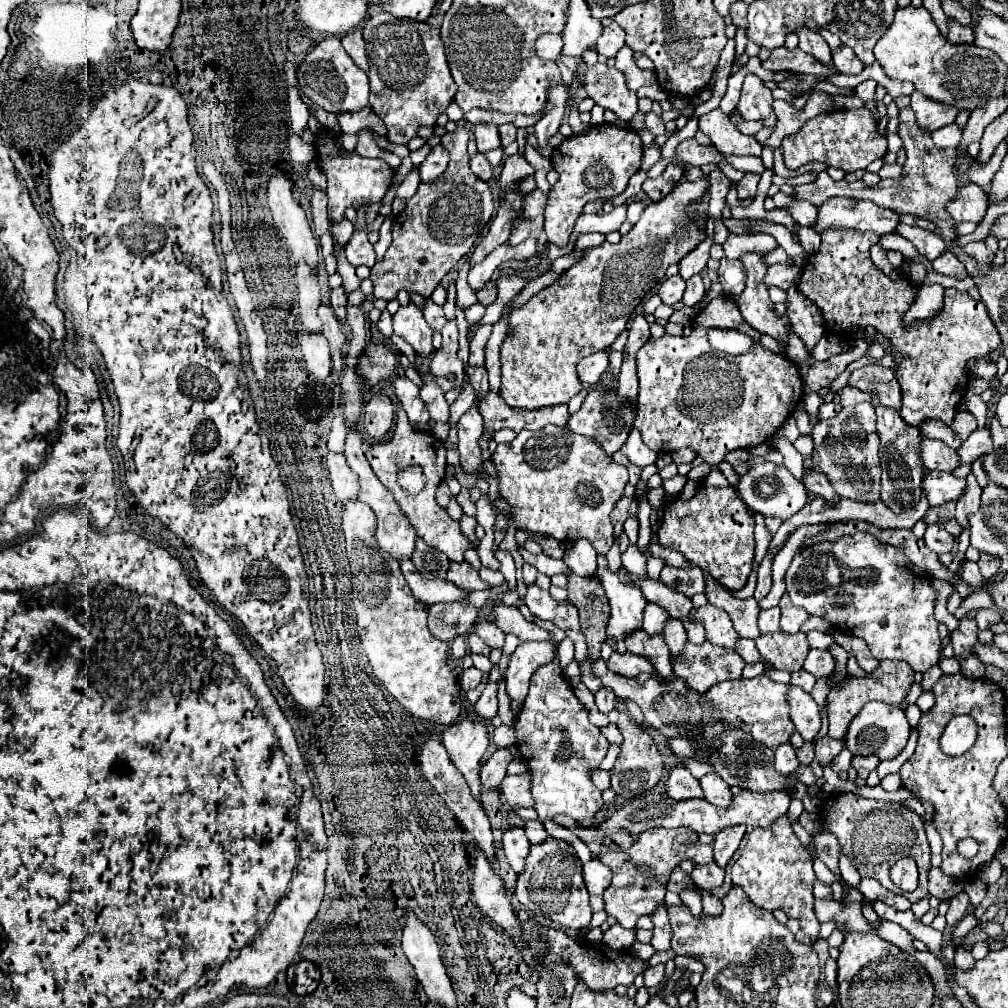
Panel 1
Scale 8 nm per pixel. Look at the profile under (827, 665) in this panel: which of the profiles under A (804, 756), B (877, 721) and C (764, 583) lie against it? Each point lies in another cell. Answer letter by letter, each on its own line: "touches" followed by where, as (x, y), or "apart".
A: apart
B: apart
C: apart

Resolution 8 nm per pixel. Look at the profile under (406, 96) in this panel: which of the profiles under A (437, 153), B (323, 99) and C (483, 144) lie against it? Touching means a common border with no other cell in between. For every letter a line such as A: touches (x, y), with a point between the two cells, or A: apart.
A: apart
B: touches (369, 89)
C: apart

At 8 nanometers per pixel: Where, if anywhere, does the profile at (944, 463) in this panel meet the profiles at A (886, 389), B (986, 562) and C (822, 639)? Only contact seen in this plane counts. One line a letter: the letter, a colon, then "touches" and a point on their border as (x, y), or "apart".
A: apart
B: apart
C: apart

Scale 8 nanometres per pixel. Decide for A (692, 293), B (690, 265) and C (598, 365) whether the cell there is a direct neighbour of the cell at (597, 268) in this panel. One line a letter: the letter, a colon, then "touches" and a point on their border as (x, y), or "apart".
A: apart
B: touches (693, 249)
C: touches (581, 359)

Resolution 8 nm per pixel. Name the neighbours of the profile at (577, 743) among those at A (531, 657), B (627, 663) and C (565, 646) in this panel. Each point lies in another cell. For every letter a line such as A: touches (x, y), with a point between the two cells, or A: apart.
A: touches (532, 674)
B: apart
C: touches (558, 659)

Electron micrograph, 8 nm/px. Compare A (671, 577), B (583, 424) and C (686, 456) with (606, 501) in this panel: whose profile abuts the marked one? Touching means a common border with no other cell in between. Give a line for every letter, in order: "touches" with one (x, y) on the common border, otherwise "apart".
A: apart
B: touches (589, 437)
C: apart

